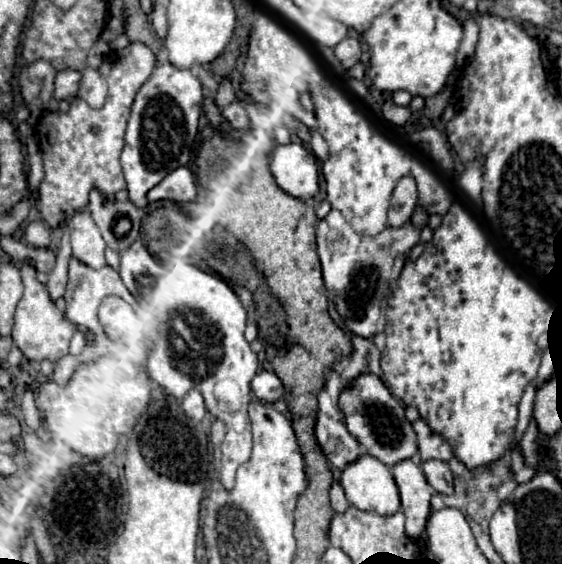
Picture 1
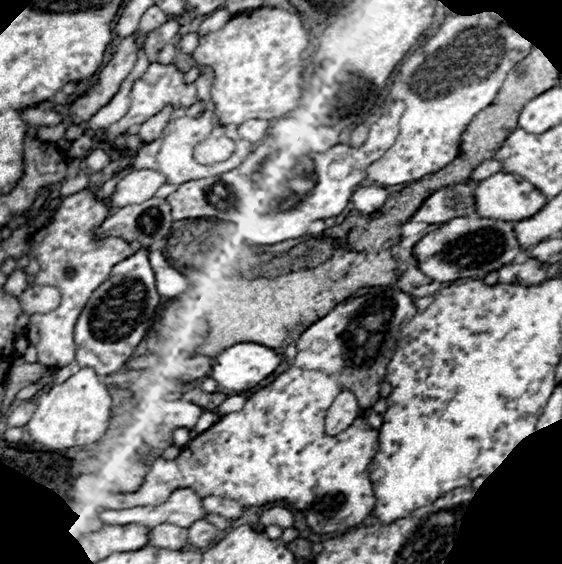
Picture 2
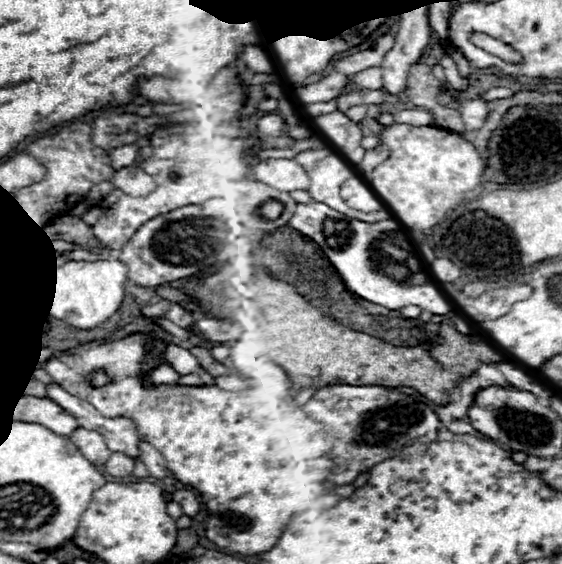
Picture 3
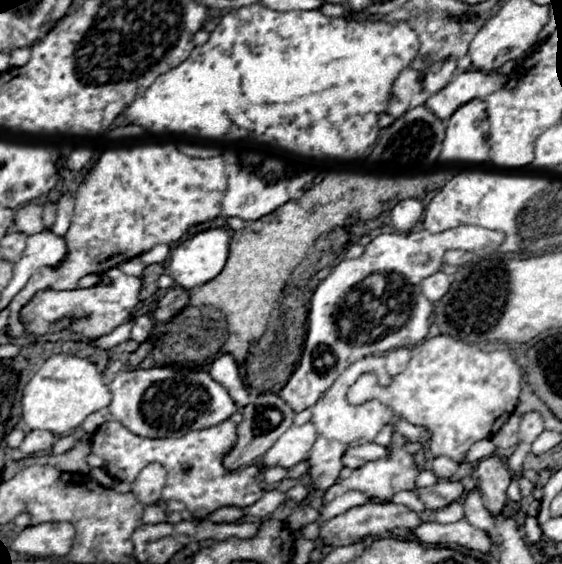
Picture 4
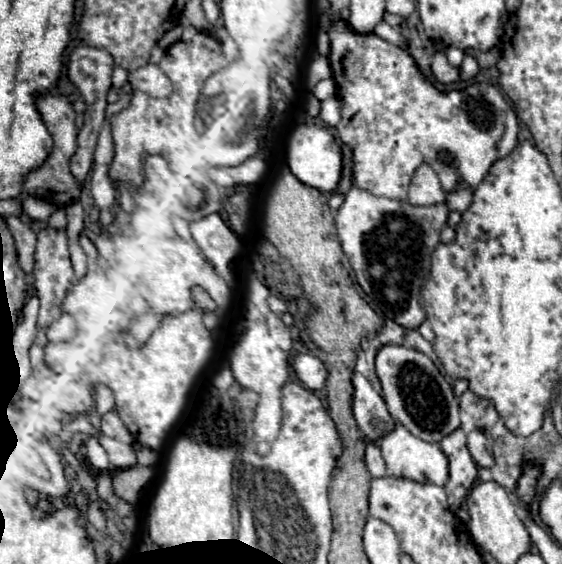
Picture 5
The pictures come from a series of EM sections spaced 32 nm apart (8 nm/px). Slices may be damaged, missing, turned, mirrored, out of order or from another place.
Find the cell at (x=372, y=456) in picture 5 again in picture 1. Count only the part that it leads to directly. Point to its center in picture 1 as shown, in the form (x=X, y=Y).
(x=338, y=503)

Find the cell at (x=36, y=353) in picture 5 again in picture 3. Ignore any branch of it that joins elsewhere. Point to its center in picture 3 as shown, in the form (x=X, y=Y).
(x=370, y=79)

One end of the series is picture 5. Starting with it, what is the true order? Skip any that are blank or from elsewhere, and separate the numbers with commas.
5, 4, 2, 3, 1

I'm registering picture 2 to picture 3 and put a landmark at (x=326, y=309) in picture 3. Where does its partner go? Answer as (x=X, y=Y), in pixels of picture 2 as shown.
(x=249, y=274)

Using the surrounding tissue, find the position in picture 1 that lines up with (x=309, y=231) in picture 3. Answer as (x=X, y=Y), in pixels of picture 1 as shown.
(x=147, y=259)

